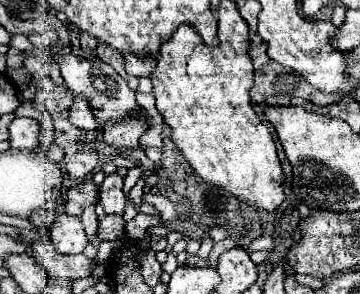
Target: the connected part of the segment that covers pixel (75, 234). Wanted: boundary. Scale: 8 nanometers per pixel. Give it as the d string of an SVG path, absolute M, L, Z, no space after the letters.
M66 212L56 214L52 224L52 242L62 254L80 254L88 242L80 218L74 218Z

